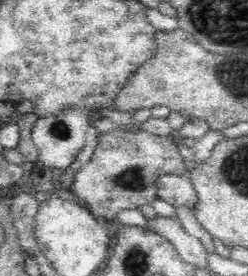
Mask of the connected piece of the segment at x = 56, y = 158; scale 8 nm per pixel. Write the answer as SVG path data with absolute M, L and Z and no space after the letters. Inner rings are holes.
M64 110L55 116L40 117L33 127L31 136L40 150L38 160L46 166L68 169L84 149L86 125L88 125L90 112L86 110Z

